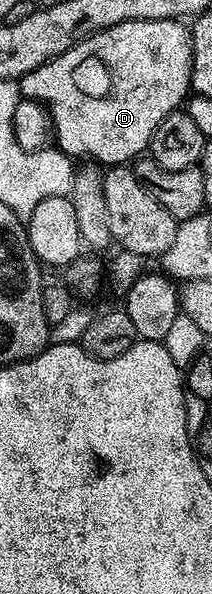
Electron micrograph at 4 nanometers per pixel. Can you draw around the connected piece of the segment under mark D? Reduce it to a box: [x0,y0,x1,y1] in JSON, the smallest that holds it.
[18,18,192,167]

